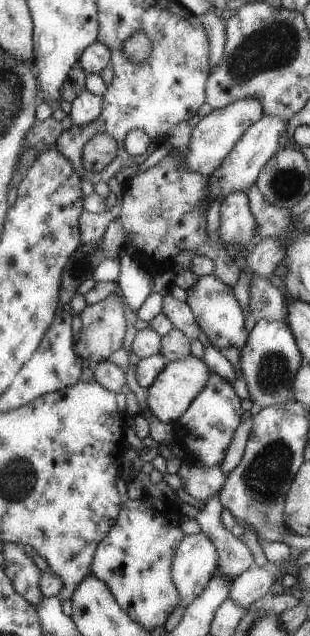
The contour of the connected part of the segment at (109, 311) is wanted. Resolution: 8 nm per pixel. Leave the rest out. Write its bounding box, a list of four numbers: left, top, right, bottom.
[74,293,126,364]

